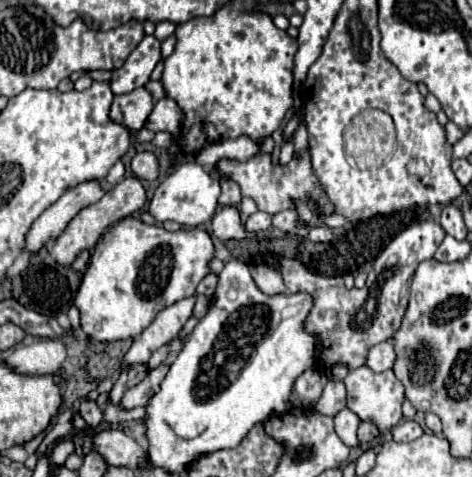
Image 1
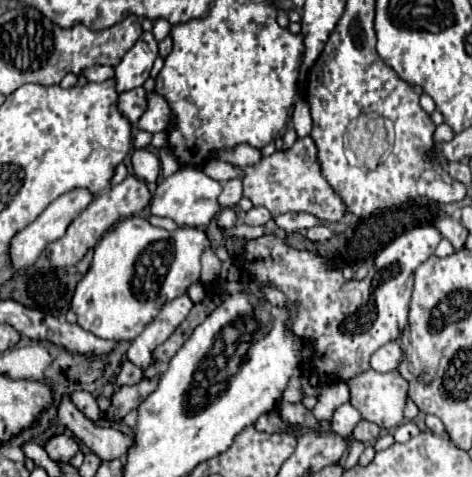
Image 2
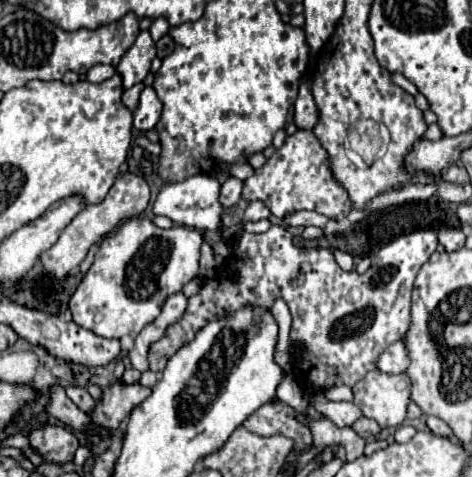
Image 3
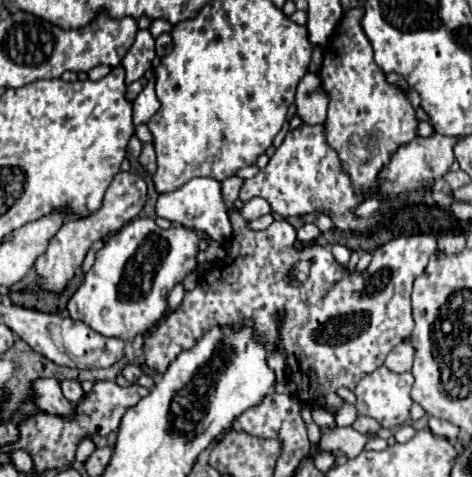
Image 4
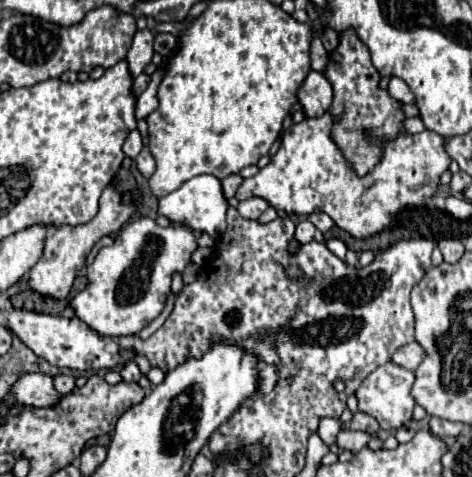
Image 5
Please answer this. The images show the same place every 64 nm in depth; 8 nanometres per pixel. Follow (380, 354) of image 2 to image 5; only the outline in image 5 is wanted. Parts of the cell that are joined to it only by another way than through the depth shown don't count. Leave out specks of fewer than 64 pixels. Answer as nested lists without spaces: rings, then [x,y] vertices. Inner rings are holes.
[[[412,342],[412,344],[398,348],[396,354],[392,356],[392,362],[406,368],[406,370],[416,370],[422,358],[424,358],[424,350],[420,348],[418,342]]]

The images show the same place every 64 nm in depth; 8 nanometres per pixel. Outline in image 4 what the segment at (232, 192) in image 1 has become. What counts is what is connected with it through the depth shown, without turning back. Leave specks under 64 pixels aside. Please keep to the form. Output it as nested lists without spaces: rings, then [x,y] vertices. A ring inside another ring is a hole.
[[[230,176],[230,178],[226,178],[224,182],[222,182],[222,196],[224,196],[224,202],[230,206],[236,198],[238,198],[238,192],[240,192],[240,188],[242,188],[242,178],[238,178],[238,176]]]

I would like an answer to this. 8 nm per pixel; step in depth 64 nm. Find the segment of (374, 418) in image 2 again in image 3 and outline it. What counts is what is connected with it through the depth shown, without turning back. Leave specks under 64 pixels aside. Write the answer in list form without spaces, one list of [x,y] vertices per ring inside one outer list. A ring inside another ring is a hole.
[[[380,370],[368,372],[354,388],[354,404],[366,418],[372,418],[380,428],[398,428],[406,420],[412,382],[408,374],[386,374]]]

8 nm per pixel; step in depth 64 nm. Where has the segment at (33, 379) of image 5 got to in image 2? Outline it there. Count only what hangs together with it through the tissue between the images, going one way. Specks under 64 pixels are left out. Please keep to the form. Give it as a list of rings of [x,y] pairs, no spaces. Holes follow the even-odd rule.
[[[62,396],[58,404],[58,420],[76,436],[80,438],[94,454],[102,460],[110,458],[124,458],[128,448],[132,446],[132,438],[124,436],[116,428],[100,428],[92,420],[88,420],[68,396]]]

